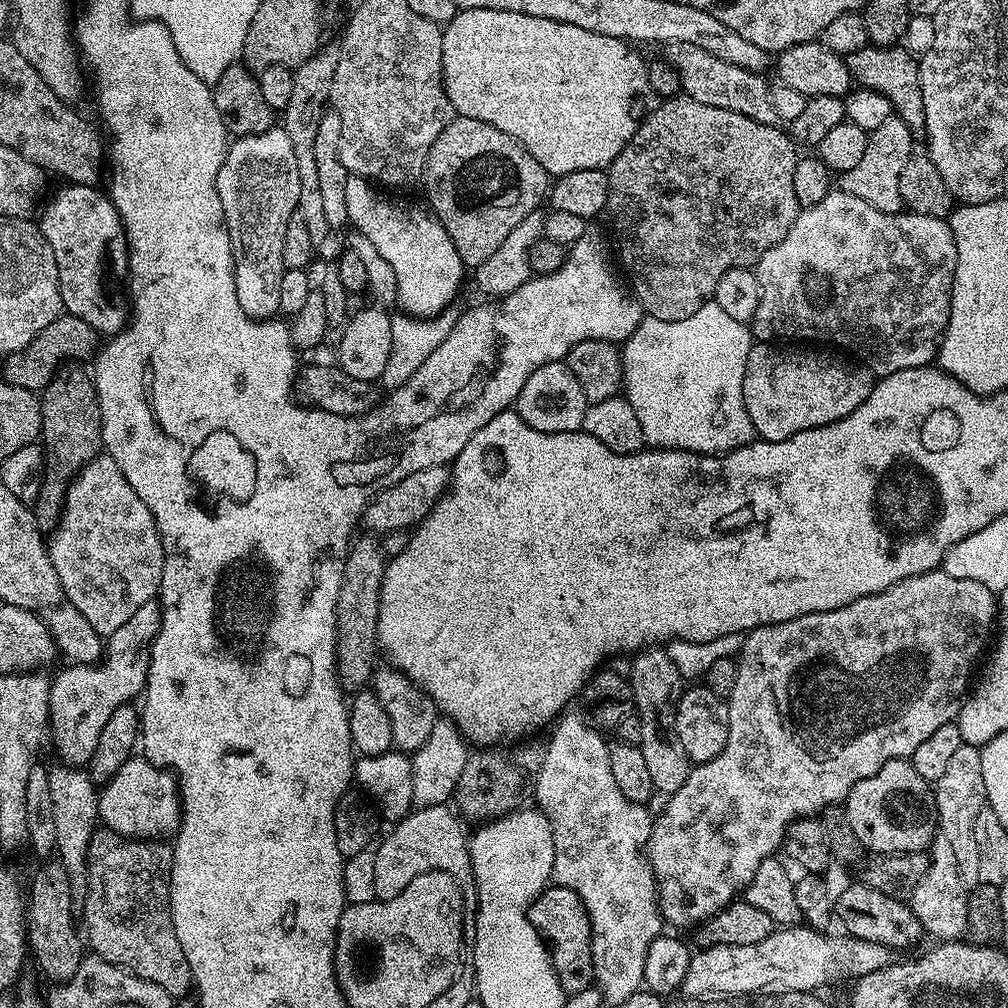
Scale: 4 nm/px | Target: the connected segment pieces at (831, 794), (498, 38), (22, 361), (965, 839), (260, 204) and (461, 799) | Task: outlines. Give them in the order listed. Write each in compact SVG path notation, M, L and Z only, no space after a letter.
M933 570L906 578L884 592L858 598L841 608L811 612L790 622L762 626L747 633L743 637L736 660L738 678L734 678L734 690L726 697L728 710L726 746L722 746L720 753L710 758L710 762L697 764L689 771L686 782L682 782L678 791L667 797L668 805L661 810L660 816L658 812L652 822L646 855L656 879L656 899L660 906L661 917L667 923L669 920L676 928L692 930L703 924L743 893L754 878L754 870L758 870L763 860L775 857L781 851L784 836L788 833L788 825L802 819L803 816L816 816L826 808L847 801L850 790L854 790L854 786L862 782L862 778L870 778L870 774L874 774L886 762L912 757L919 744L930 738L930 734L934 734L938 726L953 723L959 717L960 707L964 705L969 695L970 681L973 679L972 667L975 666L984 643L987 640L989 643L990 633L997 620L997 597L986 586L982 586L982 582L970 582L970 578L950 578L950 574L942 570Z
M465 8L457 11L456 17L443 25L442 38L442 79L444 89L452 103L452 111L456 116L478 118L478 122L486 122L502 134L510 134L525 148L537 162L540 163L549 177L559 178L566 174L574 174L578 170L591 168L607 169L608 165L618 158L618 154L630 142L630 138L638 130L642 114L650 108L648 99L653 99L654 93L648 77L648 66L645 57L635 52L635 47L629 46L618 38L610 38L602 34L594 34L590 30L582 30L582 26L570 26L566 22L554 22L550 18L538 18L530 14L518 14L510 10L486 10L485 8Z
M62 314L54 322L50 322L50 326L46 326L46 330L42 330L42 334L38 334L25 348L3 357L3 383L25 388L35 394L43 393L57 368L65 362L84 362L97 348L98 334L92 327L82 322L82 318Z
M963 744L952 755L942 778L934 781L936 794L936 818L939 835L950 838L954 859L958 861L958 878L971 890L980 883L978 874L978 838L974 838L974 822L978 822L978 810L986 807L986 782L982 782L982 758L980 748Z
M273 126L262 134L233 139L224 155L222 170L218 170L216 185L234 254L238 306L255 320L275 317L279 308L285 317L296 316L306 306L314 280L305 269L285 268L282 262L286 222L296 215L298 206L298 162L283 127Z
M526 745L517 754L516 760L512 756L503 756L496 751L500 750L473 751L462 770L462 778L458 778L454 793L454 808L465 821L468 819L487 822L517 811L527 801L524 800L527 796L529 799L529 785L542 770L544 748L541 745Z

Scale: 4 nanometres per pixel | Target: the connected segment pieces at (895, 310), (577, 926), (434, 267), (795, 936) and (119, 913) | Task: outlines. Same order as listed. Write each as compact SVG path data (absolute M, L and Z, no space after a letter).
M833 190L814 206L801 210L796 216L794 226L778 242L778 246L770 246L766 254L762 254L760 263L755 269L760 280L760 301L758 310L754 310L754 318L750 321L750 331L760 342L820 342L816 340L833 340L837 349L851 354L857 361L863 363L869 372L877 377L889 376L898 370L923 368L931 365L937 359L940 342L950 318L950 298L954 286L954 270L958 262L958 250L954 246L954 234L950 230L947 219L930 218L926 214L918 214L901 210L898 212L883 212L874 210L870 202L862 202L862 198L854 198L854 194L846 194Z
M549 886L530 906L528 917L548 945L548 953L552 956L552 965L562 990L568 996L573 996L593 987L592 927L582 898L578 898L578 894L569 888Z
M349 175L346 182L346 210L349 225L366 238L370 238L371 244L378 249L378 254L382 254L382 258L390 262L390 270L394 270L396 283L395 303L401 304L404 307L401 309L409 316L421 318L439 316L455 298L456 291L464 280L466 265L462 262L462 258L458 258L458 250L454 250L454 242L450 242L450 234L446 234L446 226L442 226L442 222L431 210L423 203L407 204L406 201L395 200L392 196L395 195L373 186L361 176Z
M780 926L770 934L770 938L762 938L762 942L754 942L750 946L734 946L733 944L710 944L701 947L699 950L692 952L692 961L690 962L690 970L684 979L682 989L683 995L686 996L718 996L721 994L731 994L733 992L763 992L765 990L783 990L786 992L816 992L820 990L823 984L828 984L831 980L840 980L843 976L855 978L857 976L865 976L879 968L885 968L890 963L890 950L885 944L878 942L870 942L863 940L857 936L847 934L839 934L840 936L828 936L823 931L816 931L809 926Z
M97 827L88 847L88 889L82 893L82 932L86 944L106 962L125 968L146 982L154 982L174 998L193 987L192 971L182 954L182 942L174 934L172 913L168 911L168 884L172 880L172 848L158 840L131 840L109 828Z

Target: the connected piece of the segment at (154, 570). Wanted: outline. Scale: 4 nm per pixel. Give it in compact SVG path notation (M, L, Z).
M95 456L73 478L64 499L64 513L51 536L48 557L58 570L62 590L101 637L111 636L138 606L157 595L164 561L160 531L152 511L126 482L112 456Z

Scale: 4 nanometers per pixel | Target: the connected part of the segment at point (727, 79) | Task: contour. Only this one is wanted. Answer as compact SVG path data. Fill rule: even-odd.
M678 42L677 44L669 44L666 48L666 59L668 63L674 66L674 70L678 70L678 78L680 79L681 89L687 95L693 96L698 102L706 102L706 106L718 106L722 110L734 110L738 114L746 114L746 118L754 118L754 122L762 122L763 124L776 124L777 118L774 114L774 106L770 102L770 94L772 93L769 81L764 81L765 78L759 72L751 72L750 70L742 70L742 66L734 66L730 62L722 62L722 58L714 58L714 54L706 54L706 50L698 50L698 46L690 46L686 42Z

